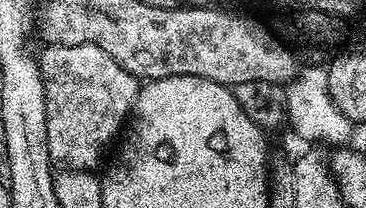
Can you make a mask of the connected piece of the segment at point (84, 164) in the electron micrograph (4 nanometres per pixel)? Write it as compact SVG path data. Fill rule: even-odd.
M56 44L49 47L48 53L50 53L50 74L48 70L48 81L46 82L46 127L48 128L50 161L57 165L59 162L62 168L69 168L74 172L93 171L95 169L94 165L102 158L102 149L117 136L118 129L120 129L120 134L123 127L127 125L134 109L134 101L138 98L138 91L140 89L139 79L132 77L124 68L120 68L120 64L116 64L116 60L112 60L112 56L108 56L108 52L104 52L92 44Z

